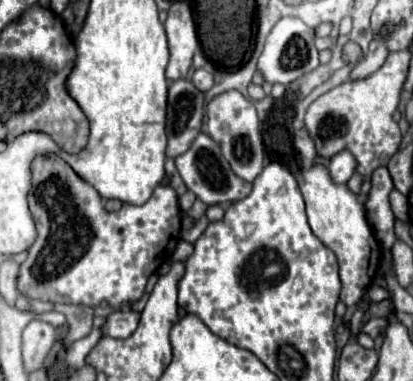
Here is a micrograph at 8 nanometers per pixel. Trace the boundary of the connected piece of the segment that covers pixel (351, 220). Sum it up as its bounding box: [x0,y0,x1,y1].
[298,164,380,306]

